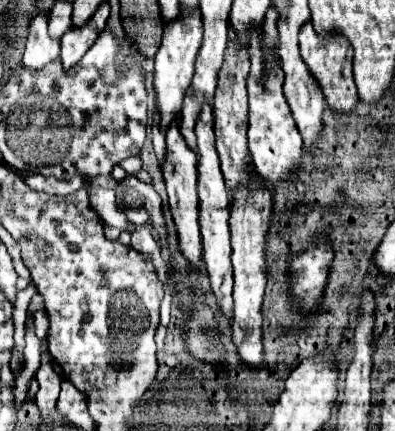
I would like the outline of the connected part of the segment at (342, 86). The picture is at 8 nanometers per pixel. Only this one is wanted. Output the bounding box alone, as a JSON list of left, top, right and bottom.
[300,20,358,112]

